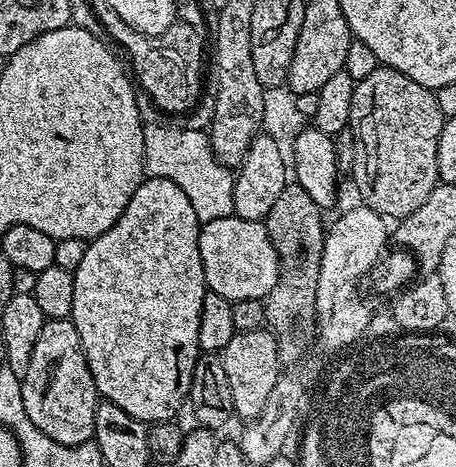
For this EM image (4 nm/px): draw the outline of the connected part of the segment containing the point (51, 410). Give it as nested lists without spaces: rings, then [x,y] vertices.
[[[44,320],[37,347],[33,347],[33,359],[29,359],[29,371],[25,371],[21,380],[25,411],[49,439],[66,445],[80,445],[94,438],[95,406],[101,398],[95,391],[93,375],[72,321]]]

